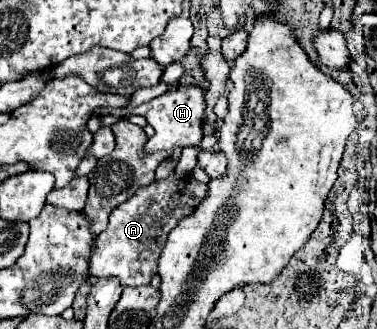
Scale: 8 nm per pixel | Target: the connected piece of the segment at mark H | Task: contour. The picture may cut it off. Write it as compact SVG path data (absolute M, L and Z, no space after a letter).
M177 86L175 90L169 90L137 108L99 108L93 115L111 114L117 117L141 115L147 118L147 122L153 126L155 134L147 140L145 150L159 152L159 150L173 150L175 146L197 146L203 138L203 120L205 120L205 88L201 86Z

